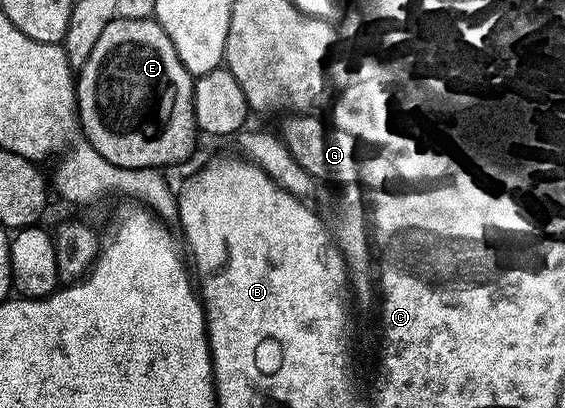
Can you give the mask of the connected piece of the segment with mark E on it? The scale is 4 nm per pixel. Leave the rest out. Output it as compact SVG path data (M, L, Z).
M115 17L105 24L105 32L97 39L89 60L77 71L75 100L79 125L83 134L109 160L109 164L136 170L137 168L168 168L183 162L195 146L195 113L193 112L193 76L181 64L173 42L154 17L145 20L125 20Z

